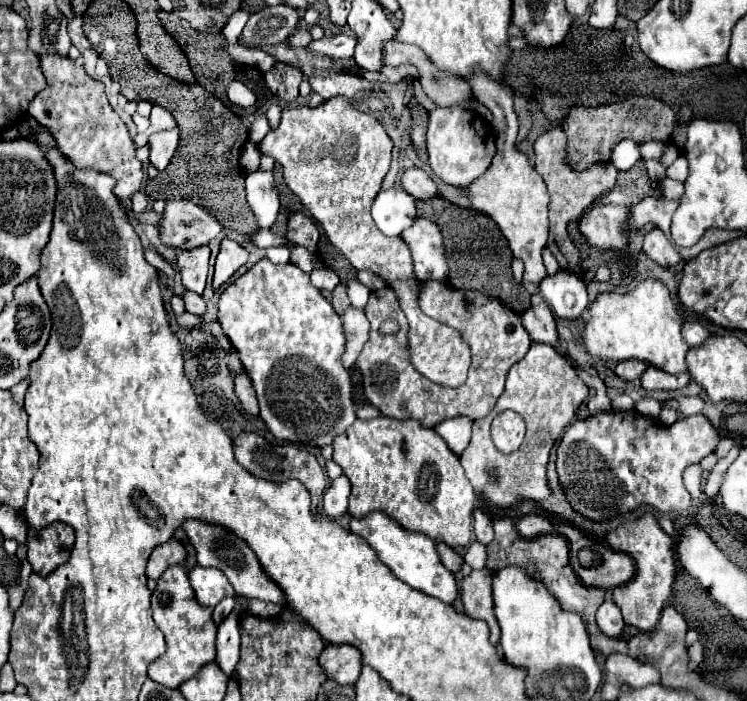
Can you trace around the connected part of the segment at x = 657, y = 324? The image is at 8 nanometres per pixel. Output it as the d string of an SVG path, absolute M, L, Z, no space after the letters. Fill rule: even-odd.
M656 278L640 280L630 292L602 292L588 308L588 316L582 324L580 336L584 350L592 358L606 362L622 360L644 360L660 370L670 374L686 372L686 350L688 344L680 334L682 314L676 310L676 304L668 288Z

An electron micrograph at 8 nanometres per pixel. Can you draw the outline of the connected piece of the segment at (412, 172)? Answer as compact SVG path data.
M410 168L402 174L402 188L412 194L414 198L434 198L436 196L436 184L432 178L420 170L420 168Z

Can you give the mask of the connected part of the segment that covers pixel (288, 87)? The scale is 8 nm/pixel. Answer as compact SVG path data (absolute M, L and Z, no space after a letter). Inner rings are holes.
M276 62L276 66L272 70L268 70L264 74L264 78L274 96L282 98L284 102L292 102L298 98L298 88L300 88L300 82L304 76L302 76L300 68Z

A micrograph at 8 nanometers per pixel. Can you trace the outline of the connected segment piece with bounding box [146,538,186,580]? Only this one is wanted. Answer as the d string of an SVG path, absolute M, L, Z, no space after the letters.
M170 538L168 542L152 550L148 564L146 564L146 576L152 580L158 580L170 564L182 564L184 558L186 558L184 546L176 538Z

